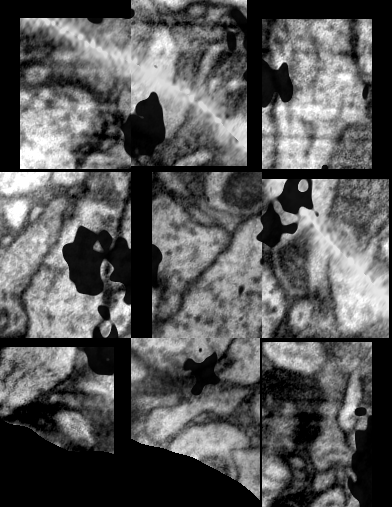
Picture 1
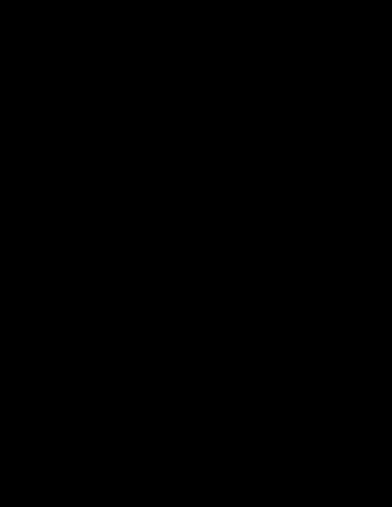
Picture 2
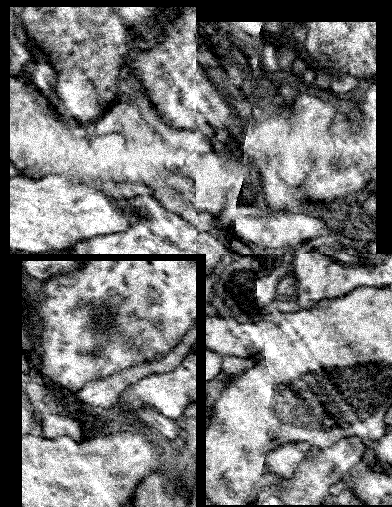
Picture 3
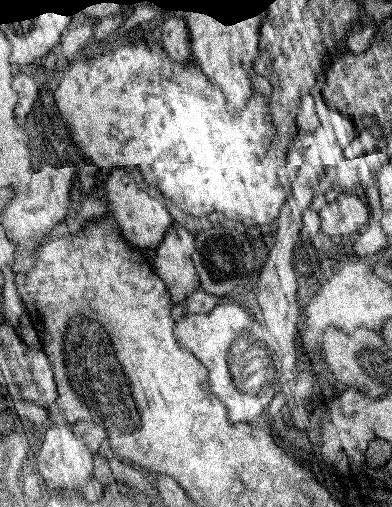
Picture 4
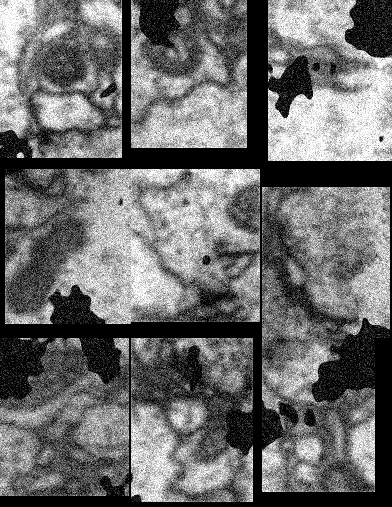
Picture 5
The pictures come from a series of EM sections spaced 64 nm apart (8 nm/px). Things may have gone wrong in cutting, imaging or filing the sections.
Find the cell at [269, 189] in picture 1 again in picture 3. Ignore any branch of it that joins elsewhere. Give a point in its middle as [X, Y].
[287, 287]

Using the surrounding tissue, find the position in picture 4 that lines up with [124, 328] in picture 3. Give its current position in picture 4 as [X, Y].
[130, 137]

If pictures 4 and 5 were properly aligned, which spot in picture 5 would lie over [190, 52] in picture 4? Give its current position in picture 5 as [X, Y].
[15, 239]

